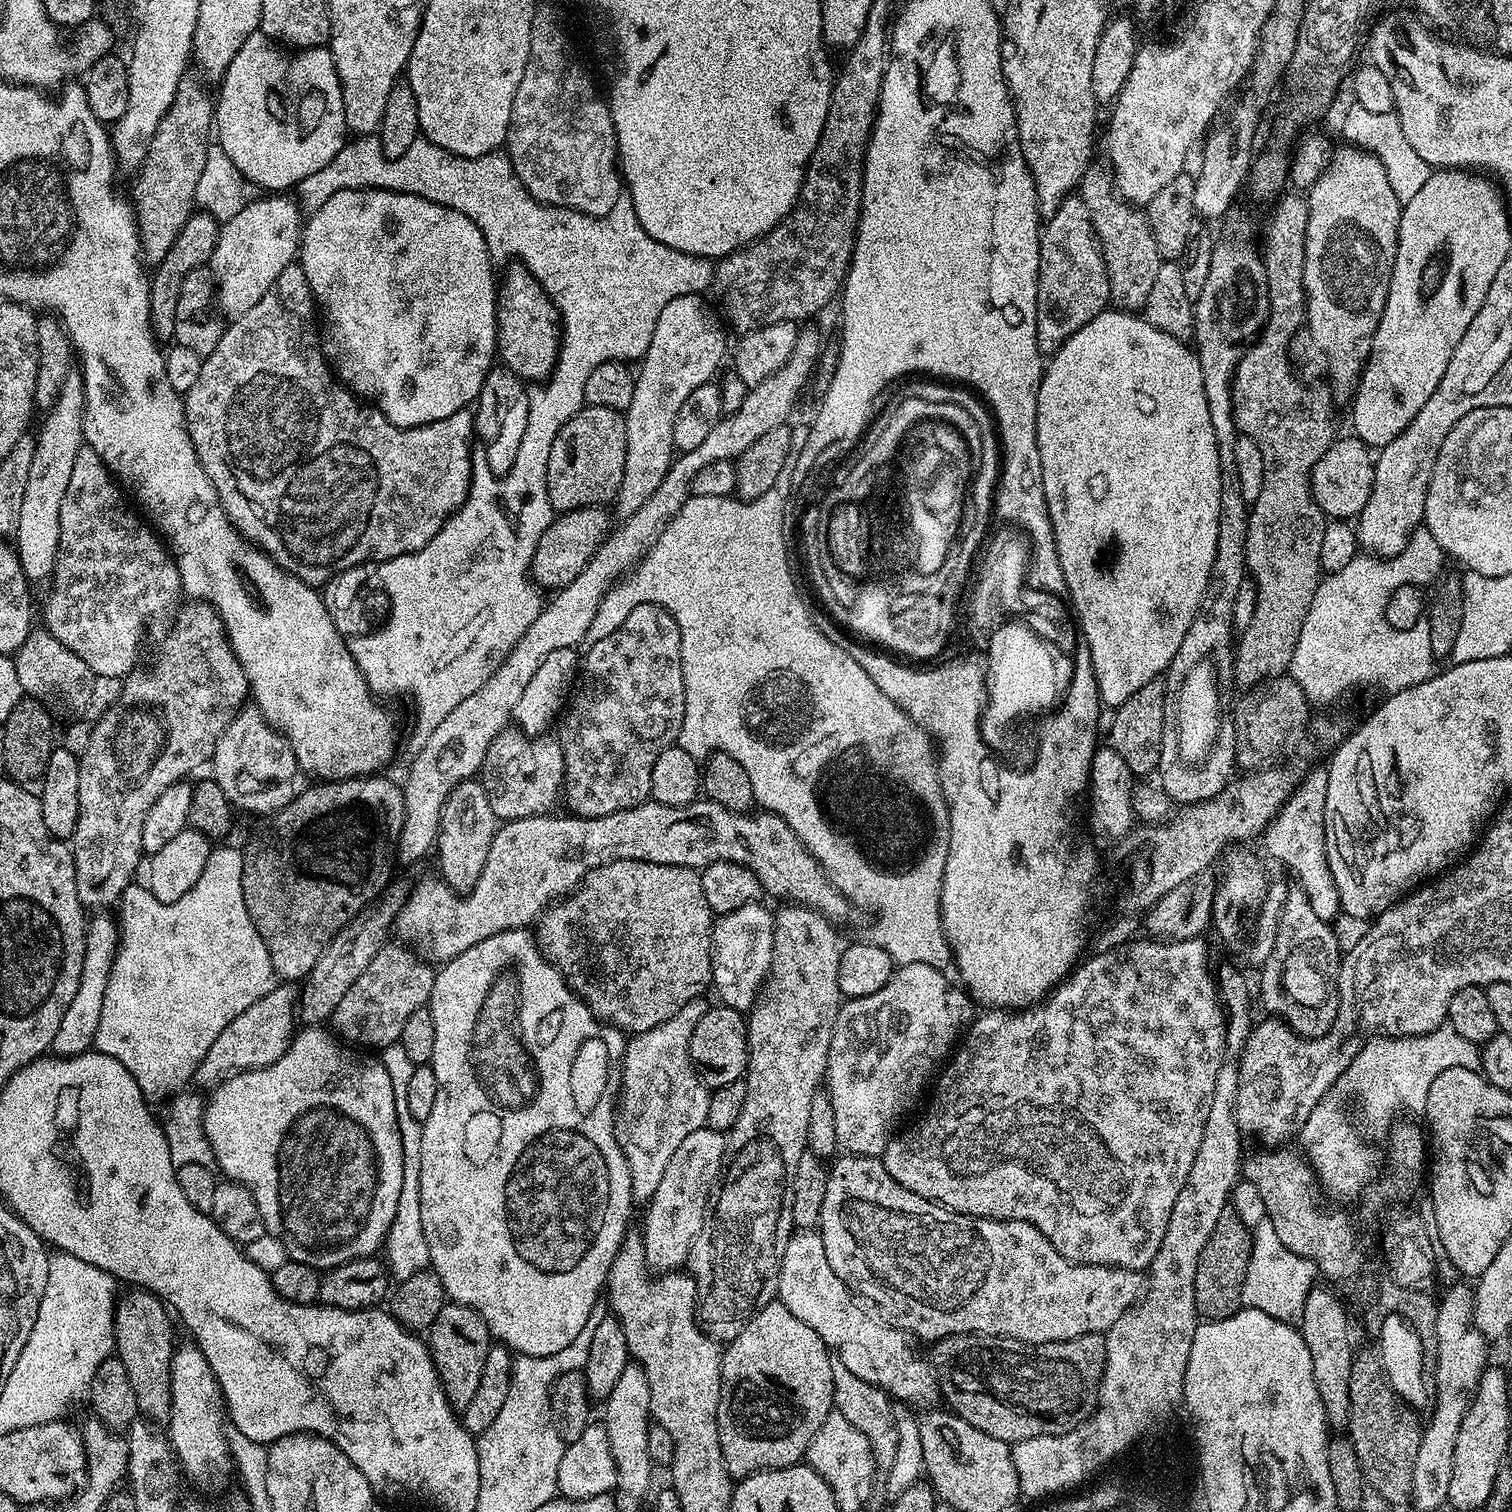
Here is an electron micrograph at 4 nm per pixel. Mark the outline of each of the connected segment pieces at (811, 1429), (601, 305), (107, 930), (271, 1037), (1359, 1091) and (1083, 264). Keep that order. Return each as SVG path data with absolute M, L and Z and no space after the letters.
M773 1302L764 1308L759 1308L750 1318L750 1322L746 1322L742 1334L727 1341L720 1362L720 1401L718 1402L716 1421L718 1422L718 1438L722 1446L722 1458L733 1481L739 1482L746 1476L752 1476L755 1472L766 1472L769 1468L789 1468L792 1464L801 1463L807 1457L808 1447L814 1434L818 1434L822 1422L826 1422L826 1418L834 1410L832 1403L834 1398L832 1362L833 1357L830 1355L830 1349L827 1344L822 1342L822 1338L818 1338L818 1334L814 1334L814 1330L810 1330L810 1326L806 1326L806 1322L794 1318L794 1314L790 1314L790 1310L786 1310L786 1306L779 1302Z
M360 134L355 138L349 139L342 150L338 150L338 154L334 154L334 158L330 158L330 162L326 162L326 166L322 166L322 170L317 170L315 174L310 174L310 178L302 178L302 182L296 185L294 189L295 199L298 201L301 209L305 213L311 214L319 210L322 202L326 202L326 198L330 198L334 194L338 194L338 190L350 190L351 188L384 188L387 192L409 192L415 196L426 198L435 204L441 204L447 208L458 210L462 214L466 214L466 218L470 218L478 226L478 230L482 230L482 234L488 243L488 253L492 256L493 261L500 262L507 256L517 256L519 263L523 267L530 270L530 274L537 282L544 287L544 293L552 299L552 303L556 306L559 323L562 325L562 339L560 342L560 357L556 360L556 369L547 380L539 385L540 388L529 395L529 417L526 421L526 432L522 437L521 448L518 450L518 456L514 459L513 466L510 467L508 473L502 476L496 476L491 472L490 466L487 464L487 458L483 451L476 450L472 454L472 485L468 491L466 502L459 510L449 518L442 526L442 530L438 530L438 534L434 534L434 538L430 538L430 542L426 542L426 546L422 546L416 552L407 550L395 556L393 560L383 561L378 568L378 580L382 583L382 591L390 598L390 607L386 619L379 625L378 630L367 632L364 636L353 636L348 640L348 649L354 658L354 662L360 667L360 672L364 675L364 679L368 681L368 689L377 697L384 696L412 696L412 708L416 711L416 721L412 724L412 733L408 736L409 753L414 754L418 750L422 750L422 746L426 746L426 738L430 738L430 734L434 734L437 726L441 725L441 721L445 720L446 714L453 710L454 706L461 705L463 701L474 691L478 690L498 664L505 657L503 654L496 656L458 656L458 652L462 652L466 648L466 644L456 644L456 636L462 634L462 638L466 638L466 626L472 624L472 628L476 632L480 632L484 626L486 630L492 626L500 626L504 636L502 640L502 648L498 650L512 649L518 642L518 638L522 638L522 634L526 634L526 630L530 630L530 626L534 622L534 618L538 618L542 607L541 589L530 575L532 559L536 557L536 547L542 538L542 534L552 524L554 519L554 509L550 502L550 494L546 486L546 468L550 466L550 449L554 447L554 438L558 438L558 430L562 430L562 426L566 426L566 422L570 422L570 418L574 418L574 414L578 414L581 408L585 407L584 387L586 386L586 378L590 378L590 374L594 374L594 370L600 364L605 364L611 360L617 362L633 362L639 361L647 352L650 346L650 340L654 335L654 328L658 323L658 316L665 309L666 304L683 295L704 294L711 289L712 273L714 264L711 259L702 256L691 256L685 252L674 250L670 246L666 246L662 242L658 242L654 238L650 238L650 234L646 234L646 230L642 230L642 226L638 222L638 214L634 214L634 206L632 201L627 198L620 199L610 210L610 214L605 216L587 216L581 212L575 212L569 208L555 208L549 204L540 204L529 194L522 186L520 179L516 177L516 172L512 168L512 159L503 151L497 150L479 156L478 158L462 158L450 154L446 150L442 150L440 146L434 146L434 142L423 138L417 138L414 146L410 146L410 150L406 150L406 154L402 154L402 158L397 160L387 160L382 154L382 146L379 139L372 134Z
M96 914L87 921L84 937L86 950L82 962L82 978L78 982L78 991L62 1014L62 1022L58 1025L58 1034L54 1034L51 1051L58 1056L77 1056L89 1051L95 1045L98 1034L98 1018L102 1018L102 998L106 998L106 982L110 978L112 963L116 957L116 945L120 943L118 924L108 914Z
M280 982L270 990L254 1006L246 1006L218 1038L214 1038L214 1046L210 1046L208 1053L196 1067L195 1083L215 1086L235 1072L248 1072L251 1068L265 1068L277 1060L288 1049L294 1035L292 1023L298 1020L298 992L291 983Z
M1441 1026L1421 1036L1390 1036L1380 1032L1369 1036L1372 1037L1363 1041L1354 1062L1350 1062L1330 1086L1332 1096L1328 1096L1328 1104L1336 1104L1336 1092L1340 1092L1340 1088L1356 1088L1356 1096L1363 1100L1365 1108L1376 1120L1388 1120L1395 1112L1420 1114L1438 1074L1454 1070L1454 1066L1480 1072L1481 1049L1466 1042L1466 1038L1451 1026Z
M1073 194L1060 203L1058 210L1043 221L1040 230L1040 253L1038 254L1038 298L1036 299L1036 341L1041 353L1051 354L1064 345L1066 338L1090 318L1102 314L1110 304L1110 282L1106 274L1104 256L1096 243L1096 235L1090 222L1090 214L1078 194Z

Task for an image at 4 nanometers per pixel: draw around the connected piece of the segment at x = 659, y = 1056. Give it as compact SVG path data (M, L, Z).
M701 998L686 1002L674 1018L662 1022L645 1032L635 1033L624 1045L624 1074L622 1091L618 1097L616 1118L616 1141L620 1144L632 1179L632 1198L637 1205L647 1205L652 1199L654 1190L658 1190L658 1182L662 1182L662 1173L687 1136L694 1130L705 1127L710 1110L710 1089L692 1064L690 1058L690 1037L694 1034L694 1026L698 1026L702 1014L710 1007L707 999Z

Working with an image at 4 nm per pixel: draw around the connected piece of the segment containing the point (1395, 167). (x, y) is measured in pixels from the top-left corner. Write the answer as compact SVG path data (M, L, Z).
M1352 102L1344 112L1344 121L1340 124L1340 132L1345 136L1347 143L1353 148L1361 148L1364 152L1370 152L1378 162L1382 164L1382 170L1386 170L1386 179L1390 182L1391 189L1400 201L1414 198L1422 186L1426 186L1426 178L1433 174L1432 169L1410 146L1406 134L1402 130L1402 122L1396 117L1395 111L1374 114L1365 107Z

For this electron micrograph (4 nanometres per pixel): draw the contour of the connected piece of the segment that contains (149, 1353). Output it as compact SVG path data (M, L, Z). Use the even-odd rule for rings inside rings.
M133 1287L116 1301L114 1352L130 1378L131 1389L137 1398L139 1415L152 1422L167 1421L170 1414L170 1362L174 1351L171 1319L173 1320L173 1317L164 1301L142 1288Z

